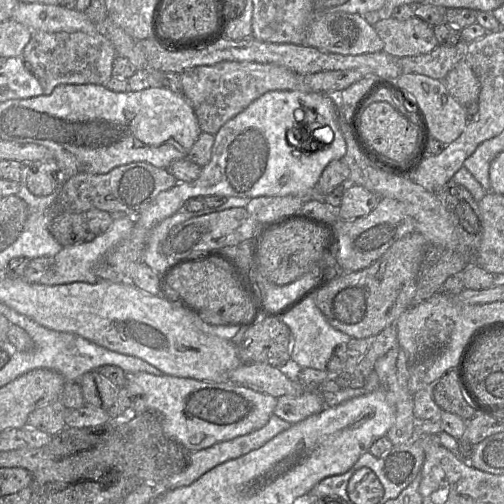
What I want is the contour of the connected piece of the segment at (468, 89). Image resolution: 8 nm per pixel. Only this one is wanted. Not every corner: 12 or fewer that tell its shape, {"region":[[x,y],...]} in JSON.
{"region":[[465,59],[443,81],[461,105],[478,102],[480,83]]}

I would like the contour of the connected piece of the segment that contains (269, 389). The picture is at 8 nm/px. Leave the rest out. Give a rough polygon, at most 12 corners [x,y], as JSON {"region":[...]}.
{"region":[[240,365],[229,382],[279,398],[306,392],[297,368]]}

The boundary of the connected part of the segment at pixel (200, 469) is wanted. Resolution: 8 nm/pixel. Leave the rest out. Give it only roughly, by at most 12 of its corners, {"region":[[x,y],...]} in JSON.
{"region":[[274,413],[260,429],[191,452],[168,490],[262,447],[291,425]]}

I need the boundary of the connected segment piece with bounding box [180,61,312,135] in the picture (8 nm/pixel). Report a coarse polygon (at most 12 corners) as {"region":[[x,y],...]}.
{"region":[[225,61],[180,75],[212,135],[269,91],[312,92],[276,64]]}

